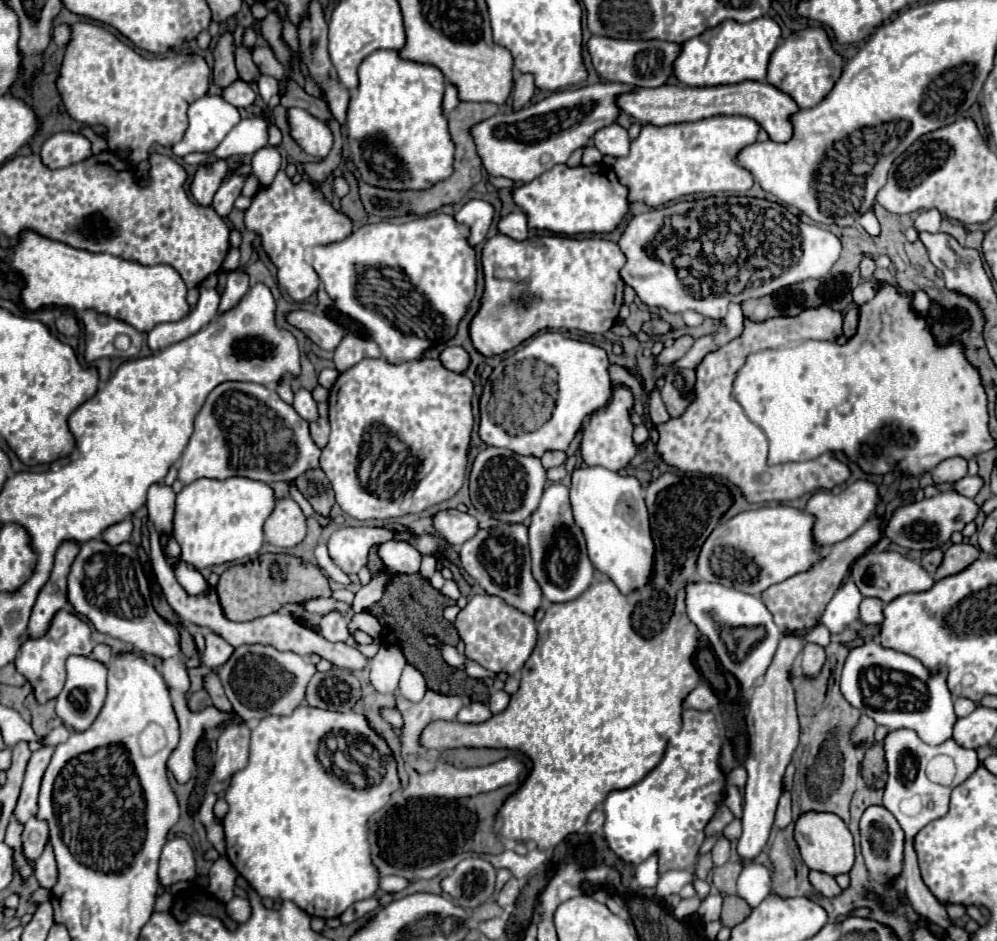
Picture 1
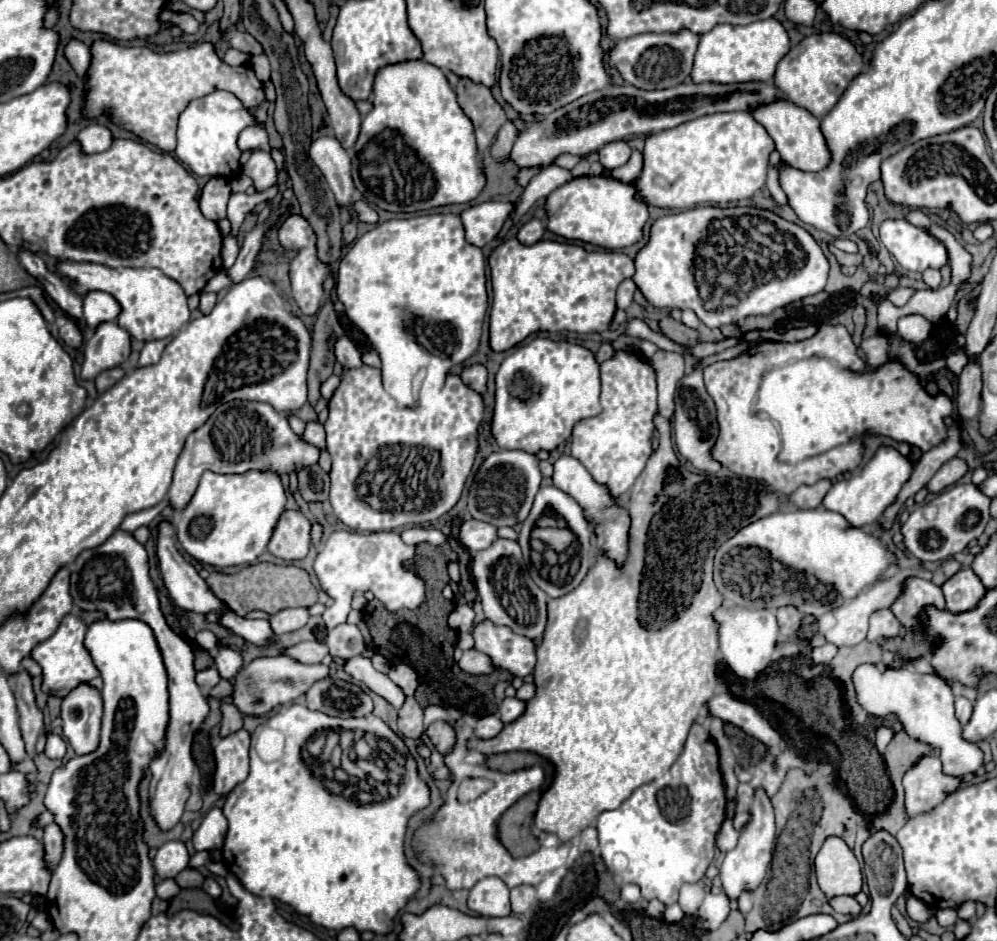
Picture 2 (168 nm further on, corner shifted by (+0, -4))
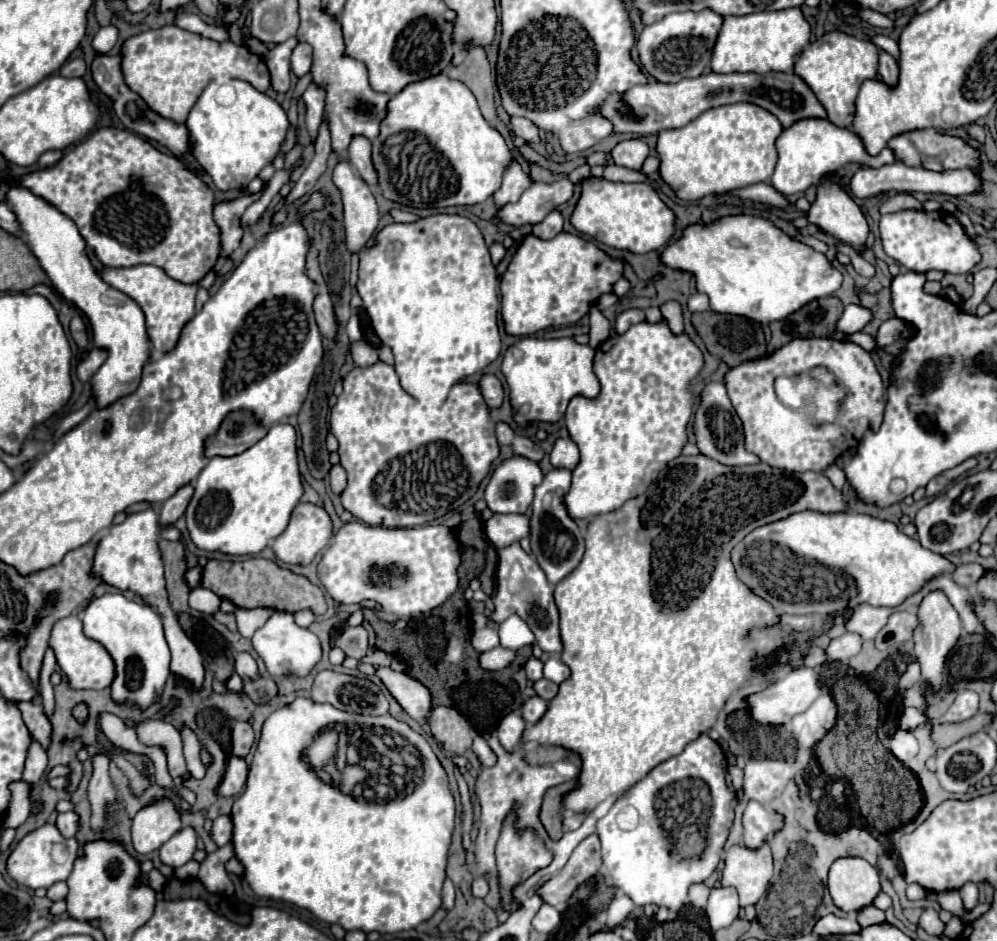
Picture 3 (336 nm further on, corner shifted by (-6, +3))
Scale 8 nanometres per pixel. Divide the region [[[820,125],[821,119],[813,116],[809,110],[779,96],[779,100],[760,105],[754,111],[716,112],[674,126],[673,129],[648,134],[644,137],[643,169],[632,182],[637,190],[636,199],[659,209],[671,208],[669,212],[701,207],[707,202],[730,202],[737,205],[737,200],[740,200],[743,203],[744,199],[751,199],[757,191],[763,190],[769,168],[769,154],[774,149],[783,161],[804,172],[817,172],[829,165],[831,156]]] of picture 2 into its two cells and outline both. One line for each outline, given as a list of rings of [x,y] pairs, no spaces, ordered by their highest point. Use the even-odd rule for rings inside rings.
[[[779,96],[779,100],[755,108],[751,116],[765,127],[773,139],[775,149],[781,155],[780,158],[790,166],[804,172],[817,172],[829,165],[831,156],[825,137],[820,130],[821,119],[813,116],[806,108]]]
[[[716,112],[674,126],[673,129],[646,135],[642,152],[643,169],[632,182],[637,190],[636,199],[648,206],[671,208],[669,212],[678,212],[693,209],[693,206],[701,207],[707,202],[730,202],[737,205],[737,200],[743,203],[744,199],[751,199],[757,191],[763,190],[769,168],[769,154],[775,146],[765,127],[751,116],[751,112]]]

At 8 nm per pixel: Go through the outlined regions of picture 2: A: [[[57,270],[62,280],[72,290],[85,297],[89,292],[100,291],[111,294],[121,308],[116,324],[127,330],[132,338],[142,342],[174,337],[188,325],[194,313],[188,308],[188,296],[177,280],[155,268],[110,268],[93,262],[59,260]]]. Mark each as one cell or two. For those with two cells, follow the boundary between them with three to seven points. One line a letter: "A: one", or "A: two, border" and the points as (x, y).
A: one

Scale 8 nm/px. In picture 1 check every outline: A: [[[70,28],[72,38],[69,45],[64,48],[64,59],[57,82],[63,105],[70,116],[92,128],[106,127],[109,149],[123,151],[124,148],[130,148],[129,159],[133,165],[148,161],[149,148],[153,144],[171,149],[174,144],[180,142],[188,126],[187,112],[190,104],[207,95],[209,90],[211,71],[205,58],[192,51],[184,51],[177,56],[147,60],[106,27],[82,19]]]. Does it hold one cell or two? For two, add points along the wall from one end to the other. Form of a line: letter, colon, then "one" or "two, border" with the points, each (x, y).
A: one

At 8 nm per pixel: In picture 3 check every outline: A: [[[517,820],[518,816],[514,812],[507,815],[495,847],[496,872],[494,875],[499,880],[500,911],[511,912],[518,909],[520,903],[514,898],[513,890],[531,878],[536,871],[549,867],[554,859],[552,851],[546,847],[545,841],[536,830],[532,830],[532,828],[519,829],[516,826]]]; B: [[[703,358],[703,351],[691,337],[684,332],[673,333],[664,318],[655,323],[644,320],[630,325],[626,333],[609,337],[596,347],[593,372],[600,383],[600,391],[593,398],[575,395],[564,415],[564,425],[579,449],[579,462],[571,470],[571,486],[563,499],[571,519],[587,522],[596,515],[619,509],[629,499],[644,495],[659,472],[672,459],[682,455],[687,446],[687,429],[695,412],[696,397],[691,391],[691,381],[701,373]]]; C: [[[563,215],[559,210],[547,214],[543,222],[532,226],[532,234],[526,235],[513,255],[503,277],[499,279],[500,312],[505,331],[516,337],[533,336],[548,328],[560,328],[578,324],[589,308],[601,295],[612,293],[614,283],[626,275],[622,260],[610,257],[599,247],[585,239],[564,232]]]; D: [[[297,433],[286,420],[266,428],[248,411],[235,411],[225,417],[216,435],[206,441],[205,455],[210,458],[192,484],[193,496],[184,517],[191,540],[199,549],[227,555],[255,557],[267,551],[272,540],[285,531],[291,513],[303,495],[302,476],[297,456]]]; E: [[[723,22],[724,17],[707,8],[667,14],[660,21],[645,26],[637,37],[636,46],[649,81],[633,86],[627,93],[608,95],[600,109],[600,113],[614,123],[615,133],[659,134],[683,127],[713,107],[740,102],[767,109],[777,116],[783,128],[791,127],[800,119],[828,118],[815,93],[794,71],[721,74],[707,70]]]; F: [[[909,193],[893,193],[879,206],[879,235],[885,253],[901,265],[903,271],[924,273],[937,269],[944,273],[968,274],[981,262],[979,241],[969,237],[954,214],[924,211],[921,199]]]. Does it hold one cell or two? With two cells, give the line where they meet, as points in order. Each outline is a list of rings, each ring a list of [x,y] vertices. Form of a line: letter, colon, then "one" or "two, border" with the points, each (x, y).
A: one
B: one
C: two, border (563, 232), (558, 232), (549, 239), (531, 234)
D: two, border (268, 428), (265, 434), (238, 454), (209, 457)
E: two, border (707, 70), (697, 76), (686, 77), (676, 82), (660, 82), (653, 78), (649, 79)
F: two, border (921, 210), (905, 208), (881, 215)

